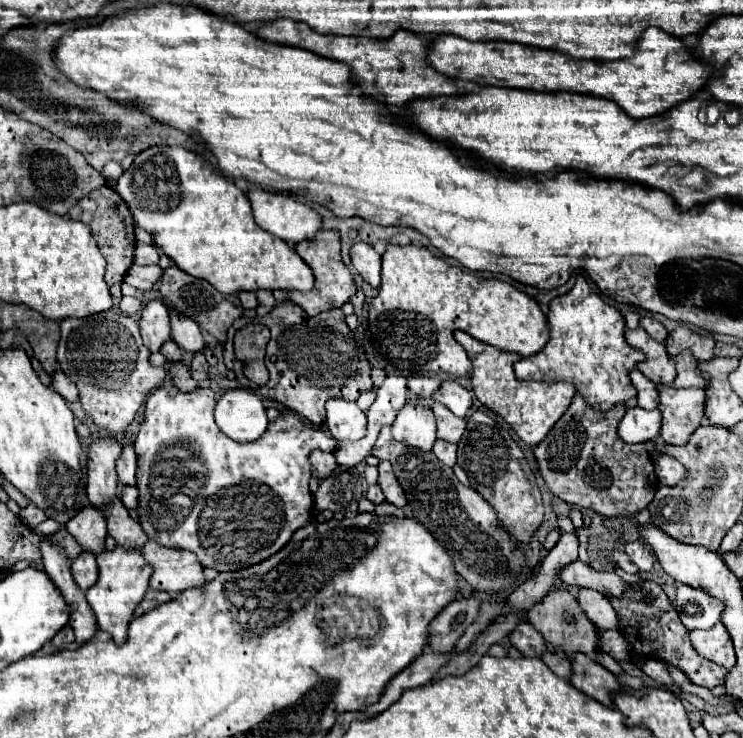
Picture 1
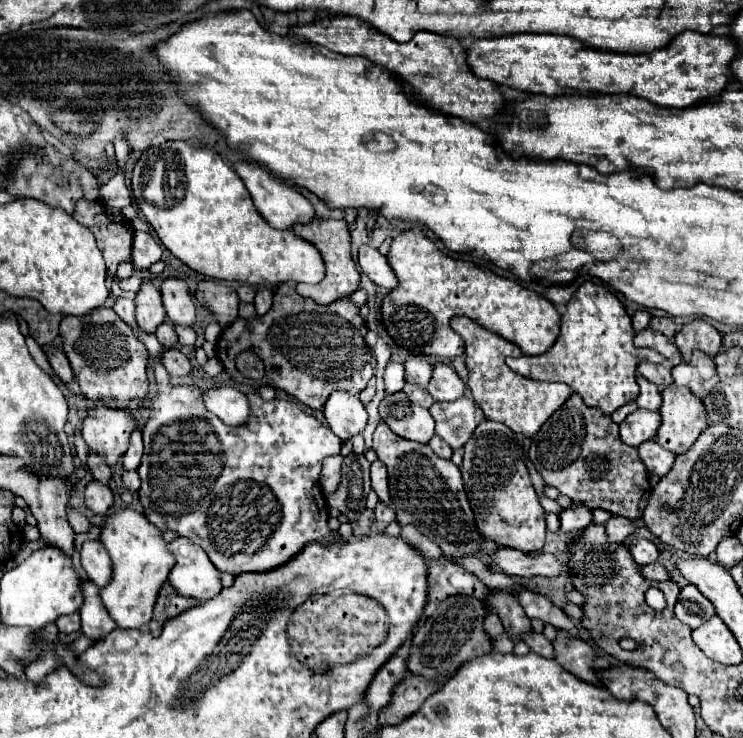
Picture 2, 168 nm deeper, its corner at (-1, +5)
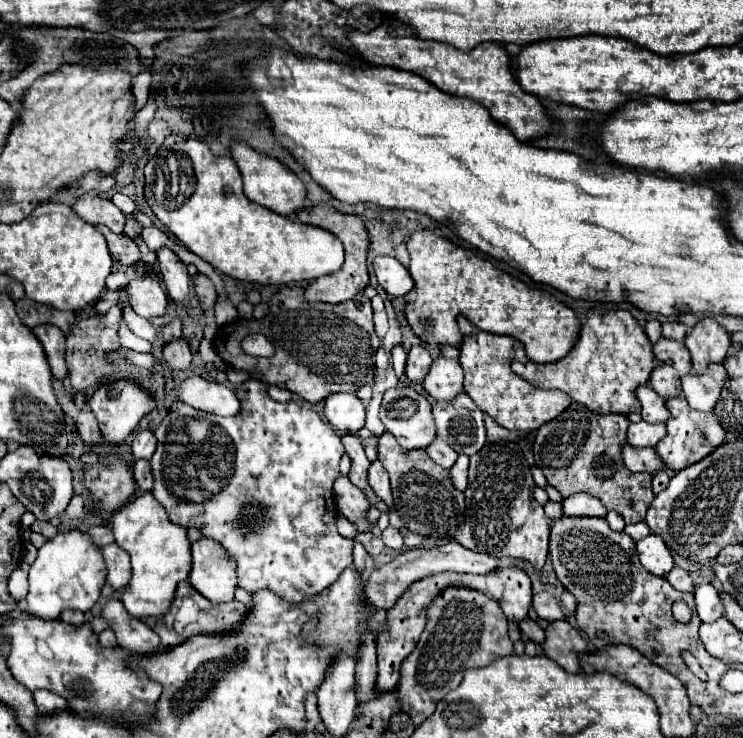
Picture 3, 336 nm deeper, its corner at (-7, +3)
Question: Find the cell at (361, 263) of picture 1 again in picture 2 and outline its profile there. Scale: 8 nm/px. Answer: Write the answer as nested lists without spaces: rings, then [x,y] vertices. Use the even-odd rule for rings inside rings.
[[[363,244],[363,248],[359,248],[359,264],[361,264],[361,270],[363,270],[377,286],[383,286],[383,288],[387,288],[387,290],[397,288],[399,280],[397,280],[395,272],[391,270],[387,258],[385,258],[377,248],[371,248],[369,244]]]

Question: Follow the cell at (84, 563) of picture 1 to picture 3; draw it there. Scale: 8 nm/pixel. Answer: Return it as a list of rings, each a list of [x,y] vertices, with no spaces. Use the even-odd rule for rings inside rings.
[[[115,542],[101,546],[101,554],[103,554],[105,566],[107,566],[107,582],[113,586],[113,590],[125,588],[131,578],[129,554],[125,554],[125,550],[121,550]]]

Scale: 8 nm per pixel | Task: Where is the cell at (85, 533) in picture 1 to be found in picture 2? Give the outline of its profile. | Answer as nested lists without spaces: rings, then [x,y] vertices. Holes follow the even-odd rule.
[[[97,480],[89,482],[87,488],[85,488],[85,504],[95,514],[105,514],[109,510],[109,506],[113,504],[111,488],[101,484],[101,482],[97,482]]]

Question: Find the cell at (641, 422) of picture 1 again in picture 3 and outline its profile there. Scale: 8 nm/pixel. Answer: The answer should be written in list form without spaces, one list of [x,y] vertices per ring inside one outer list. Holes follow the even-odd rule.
[[[639,422],[631,424],[627,430],[627,442],[635,448],[645,448],[645,446],[655,446],[663,436],[667,434],[665,424],[649,424],[649,422]]]

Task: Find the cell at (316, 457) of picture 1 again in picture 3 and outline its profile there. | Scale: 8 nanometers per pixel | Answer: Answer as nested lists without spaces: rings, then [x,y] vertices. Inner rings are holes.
[[[343,474],[337,476],[337,480],[333,482],[333,494],[335,494],[339,514],[343,514],[349,522],[353,522],[359,532],[365,532],[371,528],[371,524],[365,520],[369,502],[367,502],[365,494],[349,482],[347,476],[343,476]]]

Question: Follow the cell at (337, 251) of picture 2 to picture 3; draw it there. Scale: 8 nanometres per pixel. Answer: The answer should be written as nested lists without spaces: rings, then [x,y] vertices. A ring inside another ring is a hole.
[[[323,204],[323,206],[313,206],[309,210],[299,210],[297,212],[299,222],[303,224],[311,224],[317,228],[323,228],[327,232],[331,232],[335,238],[339,238],[343,242],[345,248],[345,264],[339,272],[335,272],[333,276],[327,278],[319,278],[315,282],[309,284],[309,288],[305,290],[305,300],[309,302],[329,302],[329,304],[339,304],[345,300],[351,300],[355,294],[363,292],[365,286],[369,284],[369,274],[367,274],[367,246],[369,246],[369,238],[367,238],[367,230],[363,226],[363,222],[357,216],[343,216],[341,212],[337,212],[333,206]]]

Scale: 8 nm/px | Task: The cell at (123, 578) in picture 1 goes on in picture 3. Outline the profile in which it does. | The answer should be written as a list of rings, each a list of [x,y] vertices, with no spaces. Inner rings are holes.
[[[151,492],[141,494],[137,500],[117,510],[111,520],[111,530],[115,542],[131,556],[133,564],[133,576],[121,596],[125,610],[135,618],[159,618],[167,614],[177,584],[183,582],[191,570],[191,544],[187,540],[187,530],[167,518],[165,508]]]

